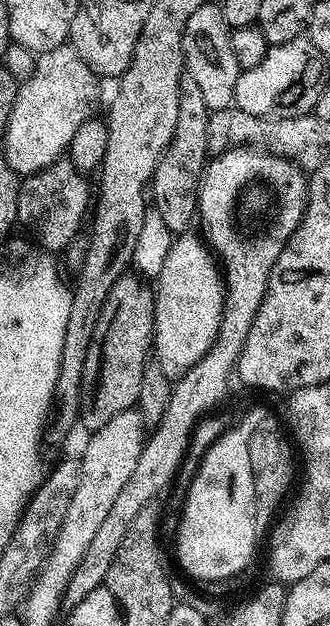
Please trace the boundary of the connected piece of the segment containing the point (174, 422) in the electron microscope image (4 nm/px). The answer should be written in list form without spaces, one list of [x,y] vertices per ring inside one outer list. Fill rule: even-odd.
[[[262,147],[225,149],[208,160],[207,168],[199,178],[197,225],[203,228],[202,240],[221,266],[225,292],[219,330],[207,354],[174,382],[163,418],[144,440],[135,470],[122,485],[101,527],[97,527],[89,548],[85,550],[85,555],[81,555],[81,563],[77,563],[73,575],[69,575],[61,604],[64,610],[77,607],[89,591],[100,588],[106,582],[113,555],[117,555],[117,547],[121,547],[121,539],[125,539],[125,531],[129,531],[133,519],[141,515],[141,507],[152,504],[155,496],[174,482],[196,423],[212,412],[218,406],[215,404],[226,395],[227,384],[231,377],[233,381],[239,356],[245,347],[249,327],[253,327],[253,319],[265,299],[273,263],[277,263],[277,255],[281,255],[285,243],[289,243],[303,218],[308,184],[304,170],[294,161],[280,157],[278,153],[269,153]]]

